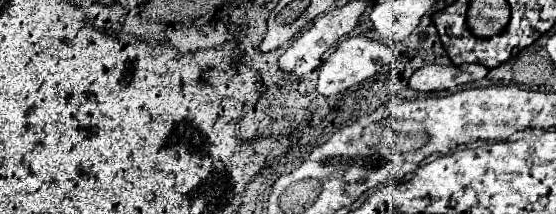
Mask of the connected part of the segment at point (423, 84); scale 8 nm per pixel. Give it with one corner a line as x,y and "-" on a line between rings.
466,64
466,66
422,66
416,70
410,78
410,88
420,92
456,92
464,84
470,84
474,80
482,80
488,74
488,70
480,64

